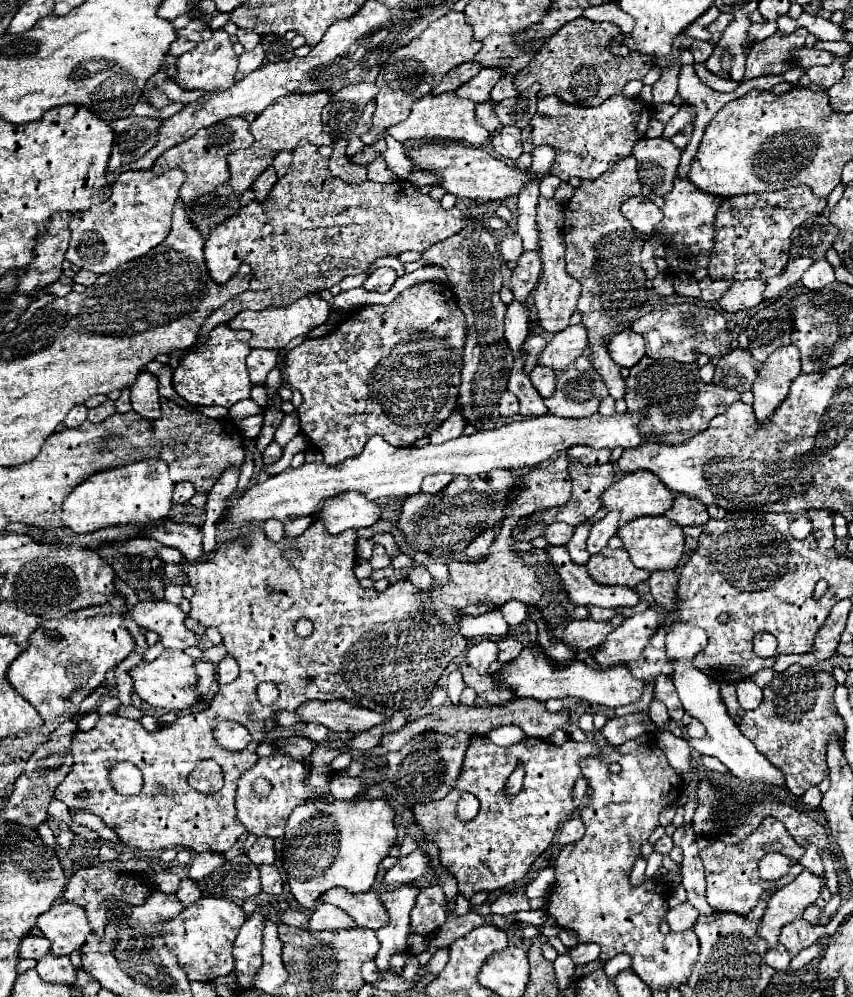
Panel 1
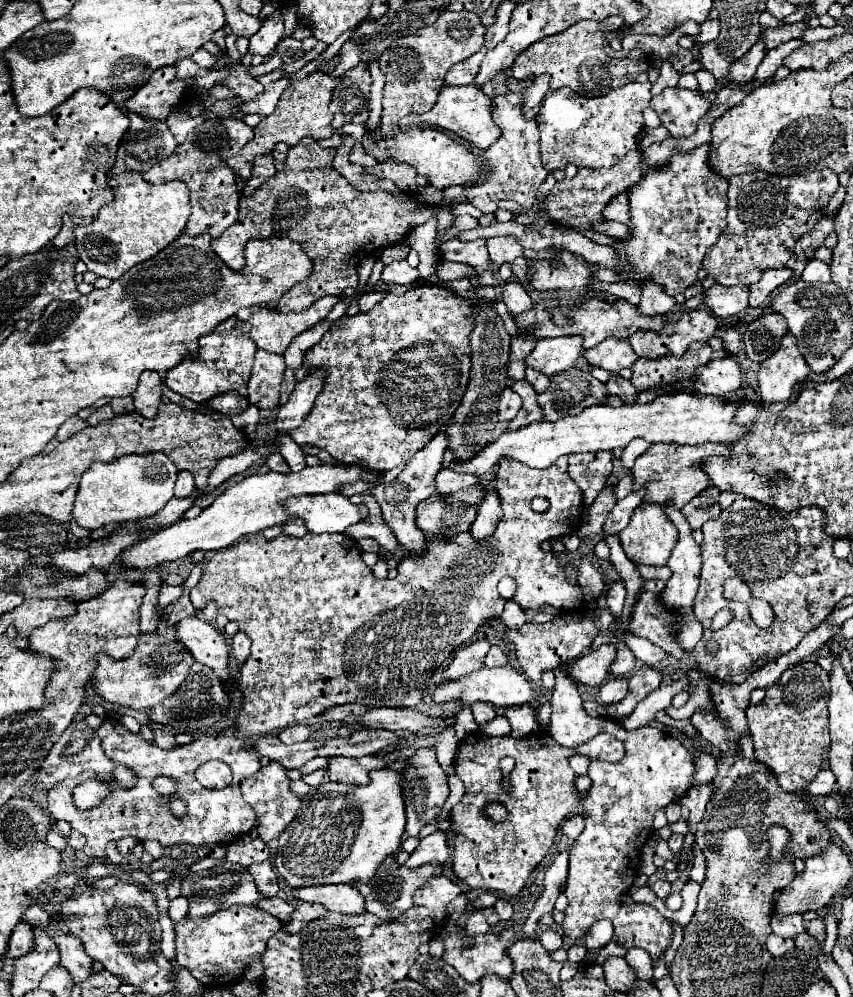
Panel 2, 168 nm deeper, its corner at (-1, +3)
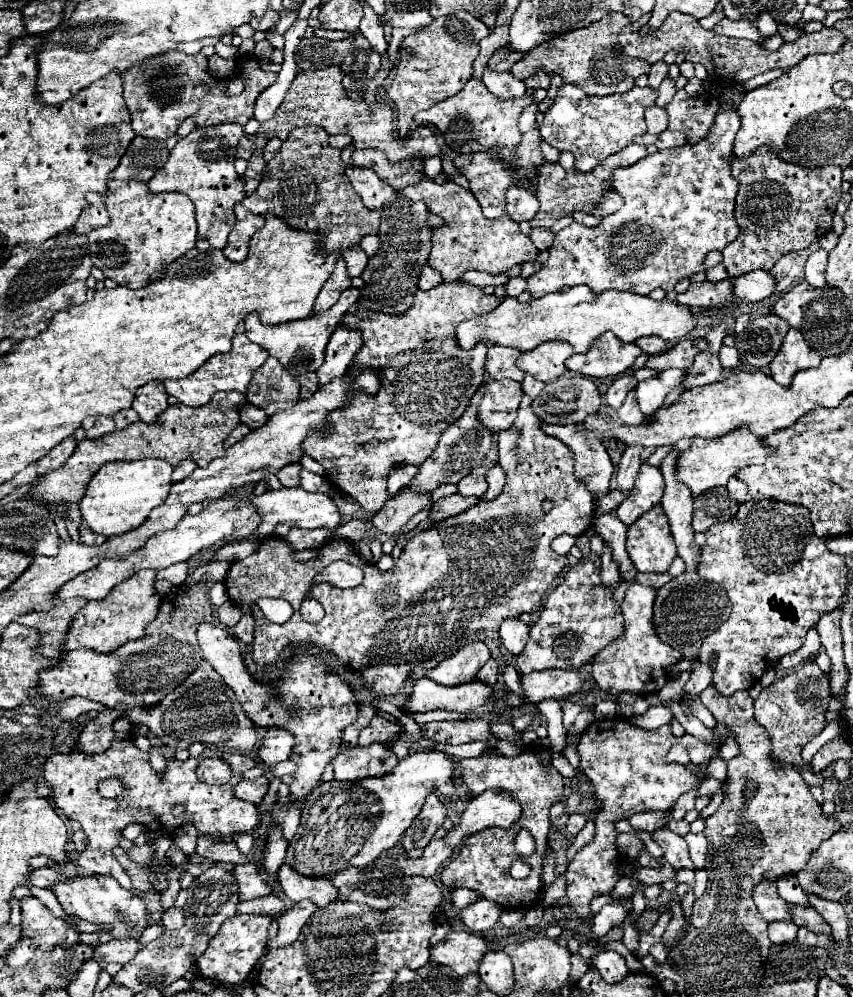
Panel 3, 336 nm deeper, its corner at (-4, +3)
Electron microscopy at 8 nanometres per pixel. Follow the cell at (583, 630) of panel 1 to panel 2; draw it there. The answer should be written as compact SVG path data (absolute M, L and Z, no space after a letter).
M612 582L608 586L608 594L606 594L606 606L608 610L620 618L622 610L624 610L624 600L626 600L626 588L622 582Z

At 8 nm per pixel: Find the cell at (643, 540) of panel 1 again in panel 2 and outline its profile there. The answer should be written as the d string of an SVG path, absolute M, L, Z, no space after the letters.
M642 504L634 510L630 524L618 534L626 556L634 564L650 564L650 566L664 566L670 558L670 552L674 550L678 542L678 530L674 530L674 524L666 516L664 508L658 504Z

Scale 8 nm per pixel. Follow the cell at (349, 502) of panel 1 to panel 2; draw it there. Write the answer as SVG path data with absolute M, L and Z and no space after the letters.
M338 492L292 498L286 504L294 516L304 518L312 534L344 532L348 526L360 522L360 508Z

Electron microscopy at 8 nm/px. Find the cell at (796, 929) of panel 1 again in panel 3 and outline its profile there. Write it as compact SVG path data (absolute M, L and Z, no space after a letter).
M763 880L753 888L753 902L767 922L789 920L789 904L779 898L777 884L773 880Z

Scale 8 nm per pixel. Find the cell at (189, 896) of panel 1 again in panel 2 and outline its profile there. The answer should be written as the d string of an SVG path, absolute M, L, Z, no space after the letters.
M178 896L170 902L170 908L168 908L168 914L172 920L182 920L186 914L188 914L188 906L190 906L190 900L186 896Z

